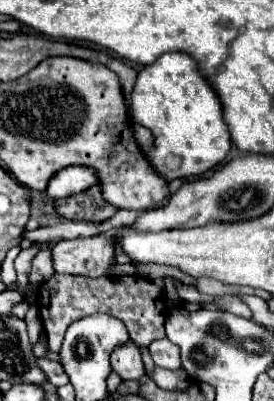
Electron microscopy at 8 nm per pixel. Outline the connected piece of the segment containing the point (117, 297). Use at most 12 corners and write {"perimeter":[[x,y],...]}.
{"perimeter":[[53,275],[37,289],[51,351],[67,327],[111,313],[139,347],[163,339],[153,281]]}

